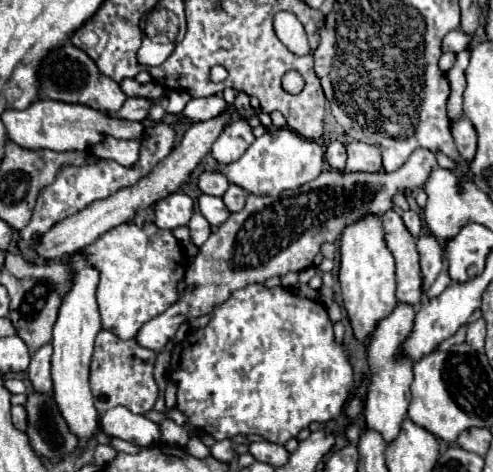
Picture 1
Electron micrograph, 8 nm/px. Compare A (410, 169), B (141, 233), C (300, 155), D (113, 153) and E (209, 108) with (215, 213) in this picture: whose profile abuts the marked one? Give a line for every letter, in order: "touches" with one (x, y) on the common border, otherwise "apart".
A: touches (224, 221)
B: apart
C: apart
D: apart
E: apart

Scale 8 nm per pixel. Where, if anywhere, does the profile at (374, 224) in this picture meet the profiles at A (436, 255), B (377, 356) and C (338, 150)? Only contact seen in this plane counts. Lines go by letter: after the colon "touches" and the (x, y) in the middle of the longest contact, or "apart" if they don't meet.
A: apart
B: touches (379, 321)
C: apart

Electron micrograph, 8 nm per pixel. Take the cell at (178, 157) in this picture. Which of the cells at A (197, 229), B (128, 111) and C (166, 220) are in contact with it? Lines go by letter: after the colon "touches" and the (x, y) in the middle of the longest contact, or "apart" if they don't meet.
A: apart
B: apart
C: touches (164, 197)

